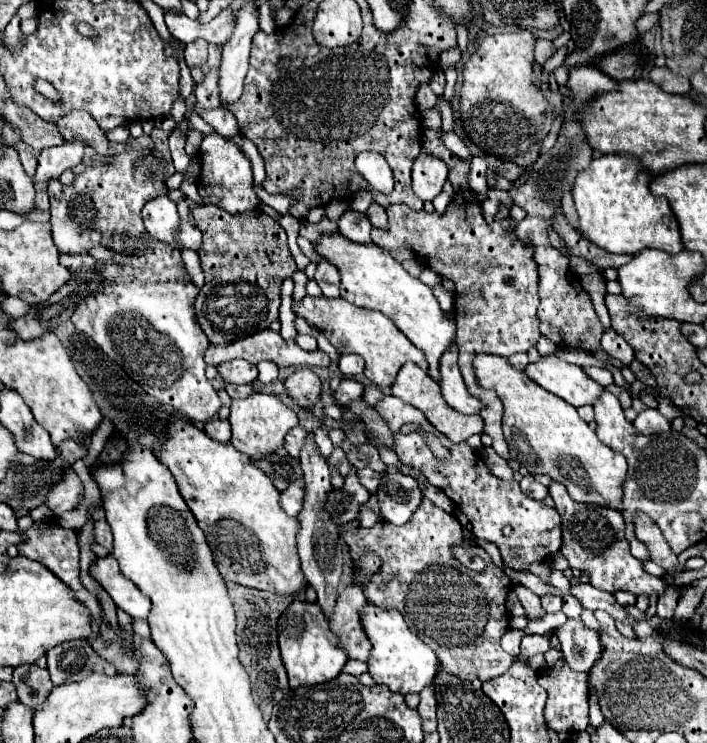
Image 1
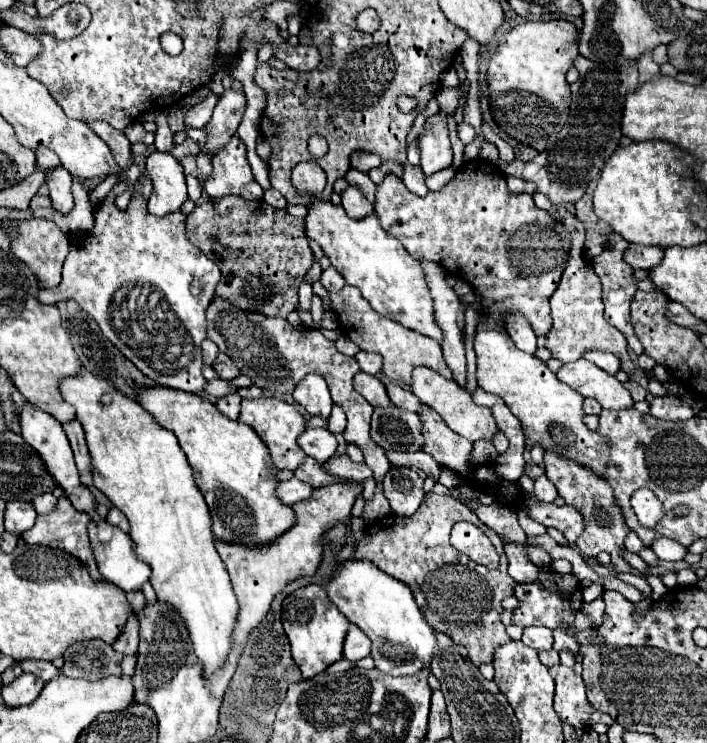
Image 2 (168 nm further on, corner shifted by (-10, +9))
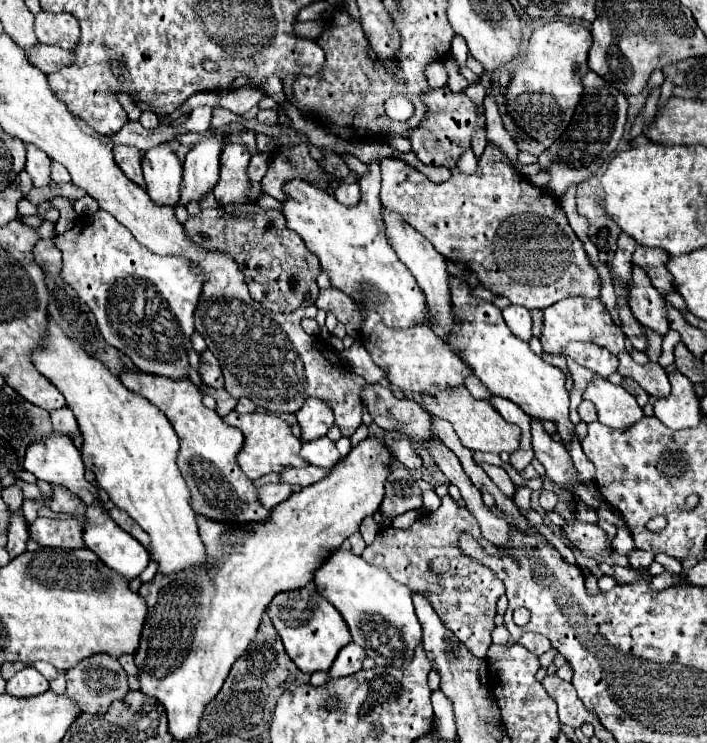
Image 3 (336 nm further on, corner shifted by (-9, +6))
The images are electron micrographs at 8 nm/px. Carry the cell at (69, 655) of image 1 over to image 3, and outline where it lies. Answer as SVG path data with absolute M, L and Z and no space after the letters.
M97 653L79 661L75 667L65 671L65 677L67 677L67 695L71 695L71 699L77 699L77 703L87 713L105 713L113 701L123 699L123 695L129 691L125 669L115 657L107 653Z

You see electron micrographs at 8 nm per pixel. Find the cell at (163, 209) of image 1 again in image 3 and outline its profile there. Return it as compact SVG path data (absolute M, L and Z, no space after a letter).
M167 143L145 153L143 175L147 193L155 205L175 207L179 203L183 167L179 157L169 149Z

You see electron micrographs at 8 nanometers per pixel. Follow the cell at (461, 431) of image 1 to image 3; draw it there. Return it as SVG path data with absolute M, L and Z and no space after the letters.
M449 387L449 389L441 389L435 393L425 393L423 395L423 407L431 413L437 415L445 421L449 421L457 433L457 437L461 439L461 443L475 451L489 451L489 453L513 453L519 447L519 427L513 423L507 423L487 401L477 401L469 395L469 391L465 387Z

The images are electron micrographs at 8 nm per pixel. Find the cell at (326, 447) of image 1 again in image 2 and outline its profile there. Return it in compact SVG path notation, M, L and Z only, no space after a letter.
M312 428L312 430L304 430L298 436L298 446L306 452L306 456L312 456L320 464L324 464L328 458L336 454L338 442L336 436L326 428Z

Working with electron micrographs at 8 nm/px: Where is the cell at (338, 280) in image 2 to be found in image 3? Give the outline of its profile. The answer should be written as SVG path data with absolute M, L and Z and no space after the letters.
M337 287L321 289L315 305L319 309L335 313L337 319L347 327L347 333L351 337L357 337L361 321L363 321L363 315L359 315L359 307L355 307L353 299L349 299L341 289L337 289Z

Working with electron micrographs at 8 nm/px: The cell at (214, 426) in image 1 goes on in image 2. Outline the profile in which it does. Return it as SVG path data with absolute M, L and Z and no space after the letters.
M234 392L234 394L226 394L222 398L218 398L216 406L220 408L220 412L224 416L228 416L230 420L236 420L238 418L238 412L240 412L240 394Z

